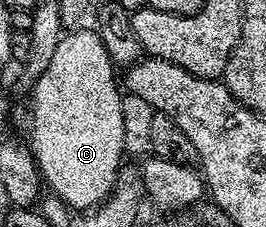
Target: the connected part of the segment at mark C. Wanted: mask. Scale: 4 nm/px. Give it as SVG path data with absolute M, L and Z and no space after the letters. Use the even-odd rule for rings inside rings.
M72 30L60 37L58 46L54 50L54 58L50 58L50 66L46 66L46 70L42 74L42 78L38 78L35 84L31 85L32 92L32 140L30 139L30 147L36 164L40 167L40 174L45 185L48 184L53 193L58 195L68 204L72 210L89 210L101 205L112 193L115 186L115 180L118 178L122 161L125 159L124 151L124 130L122 128L122 88L118 83L118 76L115 76L114 65L112 59L108 56L108 51L100 36L94 30L88 32L80 32L84 30Z

